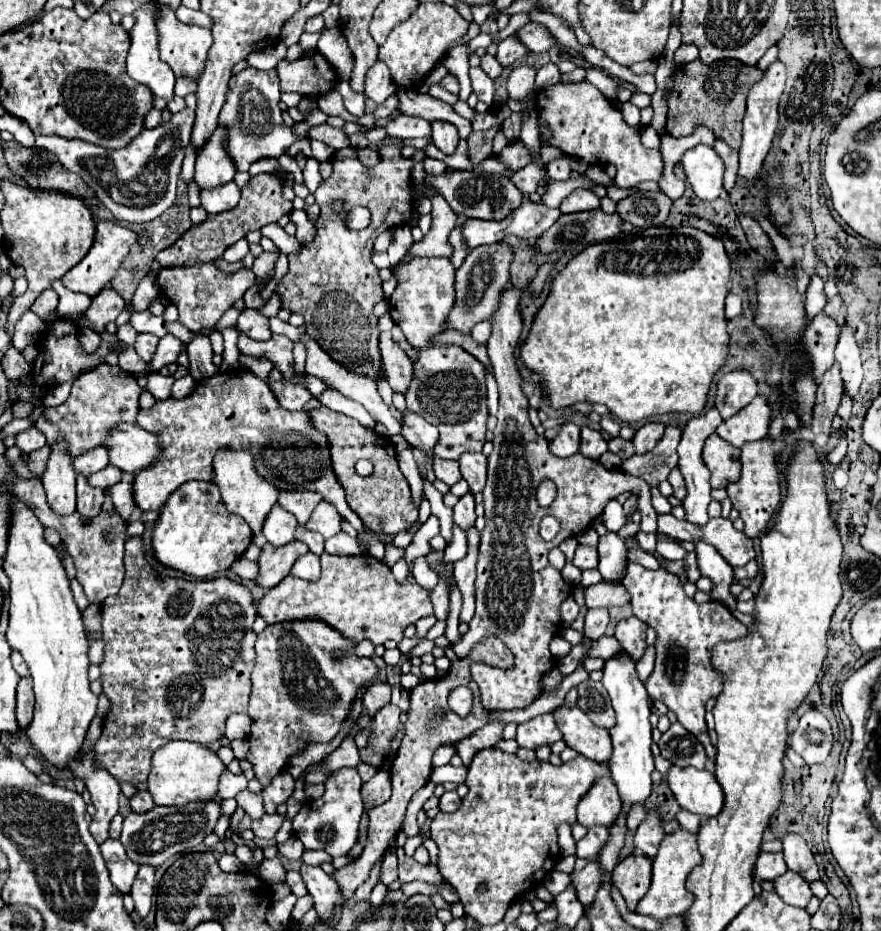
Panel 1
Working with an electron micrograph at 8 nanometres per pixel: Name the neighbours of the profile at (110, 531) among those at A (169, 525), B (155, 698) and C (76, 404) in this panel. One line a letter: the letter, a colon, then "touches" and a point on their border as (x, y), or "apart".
A: apart
B: touches (124, 574)
C: apart

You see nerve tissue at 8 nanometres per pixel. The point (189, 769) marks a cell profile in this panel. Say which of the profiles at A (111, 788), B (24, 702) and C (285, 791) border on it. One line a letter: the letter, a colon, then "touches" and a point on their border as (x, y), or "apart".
A: apart
B: apart
C: apart

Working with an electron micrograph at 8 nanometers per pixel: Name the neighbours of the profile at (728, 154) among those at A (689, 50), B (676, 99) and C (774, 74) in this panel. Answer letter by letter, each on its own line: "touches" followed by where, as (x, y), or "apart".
A: apart
B: touches (727, 143)
C: touches (738, 165)

